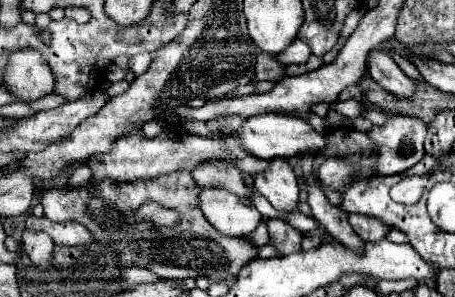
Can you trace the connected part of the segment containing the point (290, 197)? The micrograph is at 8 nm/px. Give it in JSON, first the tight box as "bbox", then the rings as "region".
{"bbox":[255,158,297,212],"region":[[[271,158],[267,170],[255,174],[255,188],[271,202],[275,210],[291,212],[297,206],[297,178],[287,158]]]}

